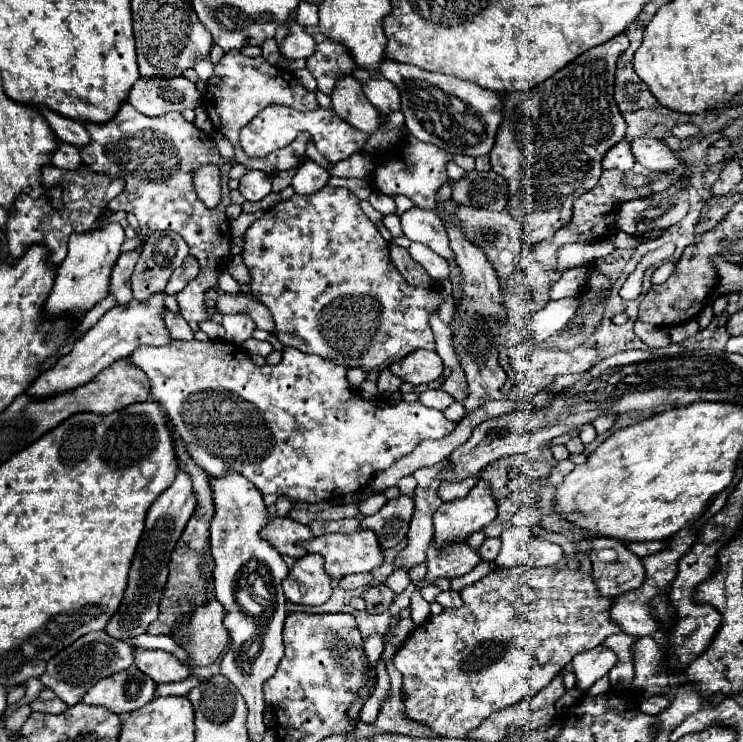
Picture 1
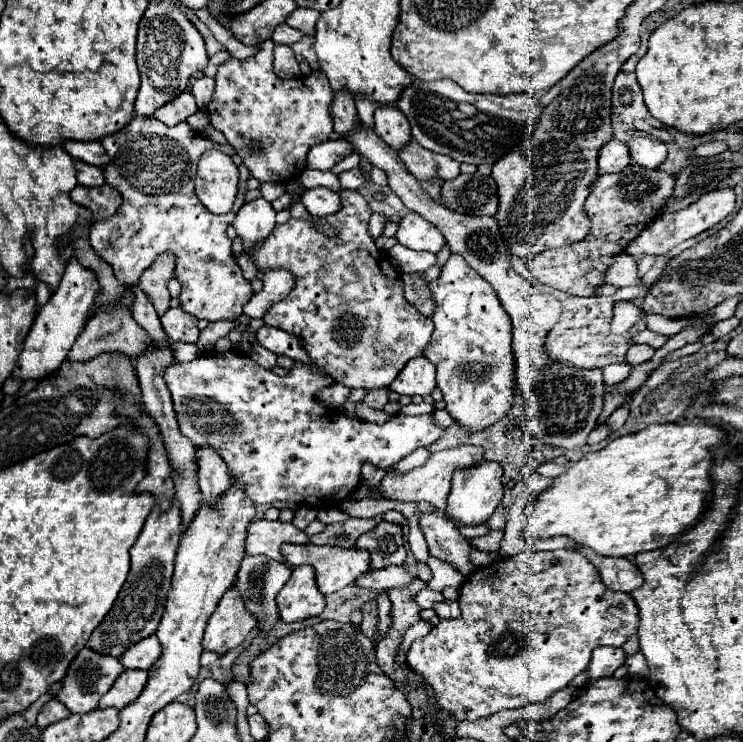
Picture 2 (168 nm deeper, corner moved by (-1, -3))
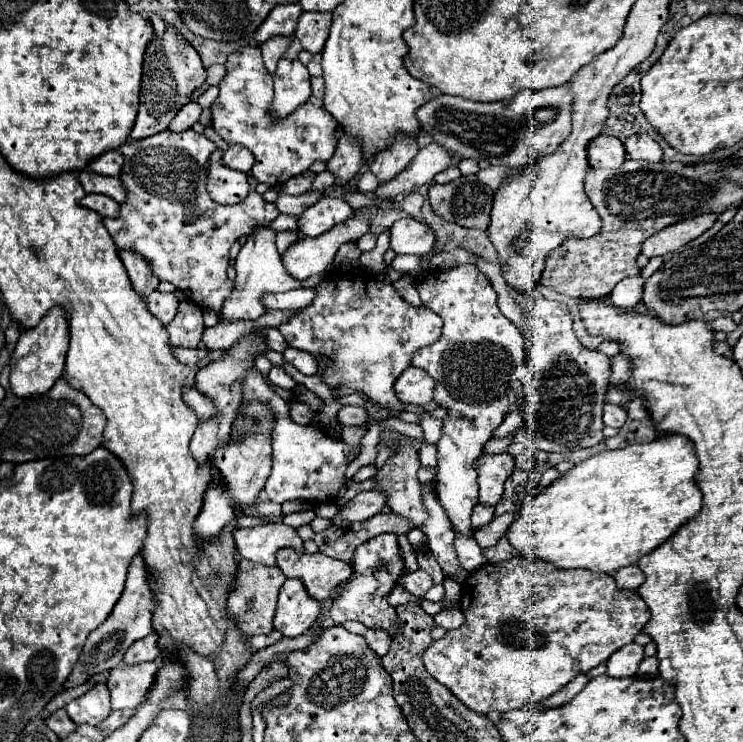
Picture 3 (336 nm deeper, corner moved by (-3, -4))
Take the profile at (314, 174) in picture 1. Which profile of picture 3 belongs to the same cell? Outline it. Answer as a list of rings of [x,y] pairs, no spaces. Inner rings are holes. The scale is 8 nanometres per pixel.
[[[322,198],[314,206],[306,208],[302,218],[298,220],[298,230],[304,236],[316,238],[318,234],[324,234],[332,226],[346,222],[352,216],[354,216],[354,210],[344,200]]]

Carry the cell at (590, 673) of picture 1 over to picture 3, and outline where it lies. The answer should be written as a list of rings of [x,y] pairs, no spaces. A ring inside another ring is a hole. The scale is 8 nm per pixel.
[[[632,642],[628,646],[624,646],[622,650],[614,652],[612,658],[608,658],[608,674],[616,676],[616,678],[624,678],[624,676],[634,676],[638,672],[638,666],[644,658],[644,646]]]

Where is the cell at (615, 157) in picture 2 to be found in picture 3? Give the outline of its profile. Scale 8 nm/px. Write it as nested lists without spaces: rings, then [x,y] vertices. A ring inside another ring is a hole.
[[[600,134],[588,144],[588,164],[592,168],[618,168],[626,160],[622,140]]]

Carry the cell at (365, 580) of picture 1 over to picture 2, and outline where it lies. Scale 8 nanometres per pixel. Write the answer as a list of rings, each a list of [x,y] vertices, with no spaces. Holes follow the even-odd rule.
[[[386,567],[386,569],[368,569],[356,579],[358,587],[372,591],[388,591],[394,587],[406,587],[412,577],[402,567]]]

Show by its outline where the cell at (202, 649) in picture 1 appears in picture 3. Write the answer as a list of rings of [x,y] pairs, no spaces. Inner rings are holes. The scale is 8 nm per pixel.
[[[240,560],[238,566],[238,578],[234,592],[228,598],[230,612],[238,618],[238,626],[244,634],[270,634],[274,630],[272,620],[276,612],[276,602],[278,602],[278,590],[282,588],[286,576],[278,566],[262,566],[250,560]],[[248,600],[252,600],[252,608],[248,608]]]

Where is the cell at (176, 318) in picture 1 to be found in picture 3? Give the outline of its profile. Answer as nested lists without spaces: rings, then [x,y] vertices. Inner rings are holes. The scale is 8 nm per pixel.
[[[182,300],[176,318],[166,326],[166,330],[168,330],[172,346],[196,348],[204,332],[202,308],[194,306],[194,302],[190,300]]]

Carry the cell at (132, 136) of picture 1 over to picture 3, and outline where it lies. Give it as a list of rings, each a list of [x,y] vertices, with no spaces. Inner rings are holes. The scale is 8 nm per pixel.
[[[192,128],[180,134],[166,130],[154,134],[154,138],[128,140],[126,144],[122,144],[118,148],[118,152],[124,156],[124,168],[120,180],[128,192],[128,200],[126,204],[122,204],[120,216],[116,220],[104,220],[104,226],[118,250],[134,250],[142,254],[144,260],[150,264],[152,272],[160,280],[174,284],[200,308],[212,308],[218,314],[224,300],[234,290],[234,282],[228,280],[226,276],[232,244],[238,242],[240,238],[248,238],[254,226],[270,226],[270,222],[280,212],[274,204],[264,202],[262,196],[256,192],[256,188],[250,188],[246,202],[234,206],[216,204],[206,192],[206,164],[214,150],[216,144],[208,140],[204,134],[194,132]]]

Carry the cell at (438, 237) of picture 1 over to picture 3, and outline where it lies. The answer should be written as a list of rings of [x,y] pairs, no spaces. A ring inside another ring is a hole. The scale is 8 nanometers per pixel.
[[[414,218],[396,220],[390,226],[390,246],[396,254],[426,254],[434,248],[436,236],[428,224],[420,224]]]

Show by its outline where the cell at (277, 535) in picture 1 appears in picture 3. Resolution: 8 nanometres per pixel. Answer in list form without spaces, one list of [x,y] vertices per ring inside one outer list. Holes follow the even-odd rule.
[[[266,522],[254,528],[240,528],[234,530],[232,534],[234,534],[236,550],[242,558],[266,566],[276,564],[274,554],[280,548],[294,548],[296,552],[304,552],[302,540],[296,534],[296,530],[282,522]]]

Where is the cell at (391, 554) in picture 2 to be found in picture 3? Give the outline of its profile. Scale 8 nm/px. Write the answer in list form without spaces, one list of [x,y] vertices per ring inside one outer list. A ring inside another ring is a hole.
[[[382,534],[358,546],[354,564],[352,564],[354,574],[346,584],[342,584],[342,588],[336,590],[336,598],[330,608],[330,618],[334,620],[334,624],[342,624],[346,620],[358,620],[366,628],[388,632],[390,638],[400,634],[400,622],[396,618],[396,610],[386,600],[386,594],[390,594],[390,590],[396,586],[404,570],[402,556],[398,554],[400,554],[400,546],[394,534]]]

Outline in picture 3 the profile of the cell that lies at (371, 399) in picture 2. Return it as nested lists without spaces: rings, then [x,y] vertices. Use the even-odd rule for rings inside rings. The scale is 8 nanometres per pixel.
[[[342,406],[336,414],[336,420],[342,426],[360,426],[366,422],[366,418],[368,418],[366,410],[358,406]]]

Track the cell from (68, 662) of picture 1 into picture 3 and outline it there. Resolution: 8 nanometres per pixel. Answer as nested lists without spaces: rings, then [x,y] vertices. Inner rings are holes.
[[[96,684],[96,688],[86,692],[82,698],[72,700],[66,706],[66,712],[78,726],[80,724],[96,726],[102,720],[106,720],[106,716],[112,712],[112,708],[110,708],[110,694],[108,694],[106,684]]]

